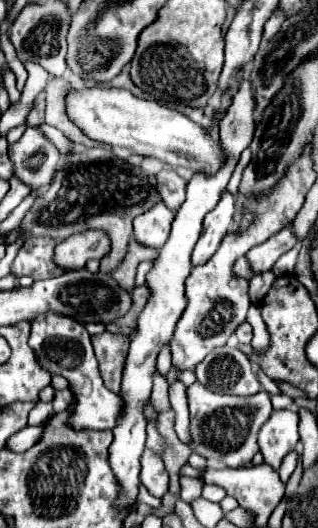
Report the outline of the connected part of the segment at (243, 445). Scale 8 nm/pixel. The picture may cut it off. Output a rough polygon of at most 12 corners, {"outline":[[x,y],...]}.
{"outline":[[187,387],[191,449],[249,465],[271,415],[269,393]]}

